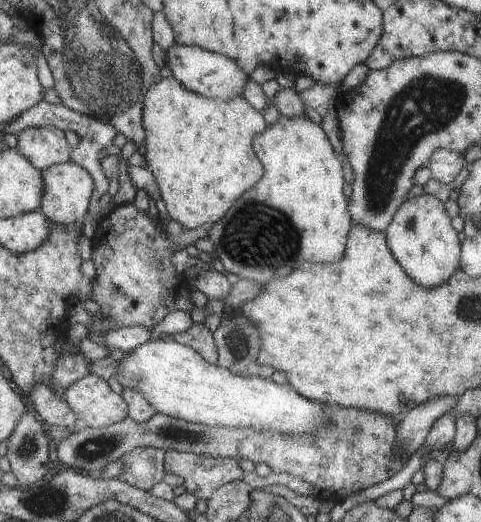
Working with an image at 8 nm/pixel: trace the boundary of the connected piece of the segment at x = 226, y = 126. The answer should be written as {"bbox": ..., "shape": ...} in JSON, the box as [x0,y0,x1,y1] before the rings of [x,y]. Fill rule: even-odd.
{"bbox":[142,78,266,229],"shape":[[[161,78],[151,86],[143,101],[142,127],[146,131],[143,166],[154,177],[168,216],[184,229],[214,225],[227,213],[232,201],[262,175],[262,165],[254,151],[254,139],[265,131],[266,125],[262,115],[241,96],[228,101],[206,98],[191,92],[175,78]]]}

